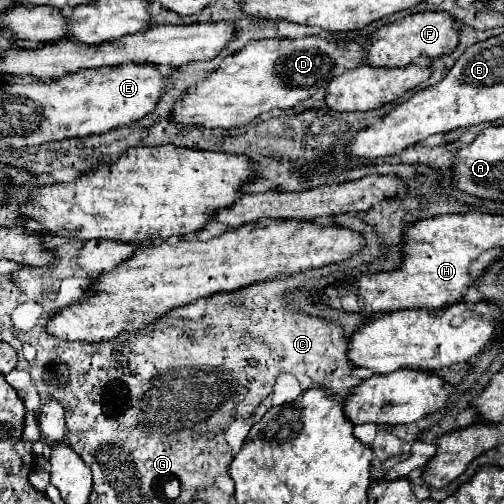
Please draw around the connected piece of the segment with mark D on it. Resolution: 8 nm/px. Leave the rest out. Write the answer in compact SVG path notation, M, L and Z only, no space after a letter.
M306 36L300 40L258 40L250 42L244 50L228 56L222 60L220 68L206 76L196 88L192 88L180 102L176 102L174 120L182 124L196 124L208 128L240 128L250 124L260 114L272 108L294 108L302 100L314 96L318 90L326 88L330 80L340 76L350 68L358 68L366 62L366 52L358 42L338 42L338 40L324 40L318 36Z

